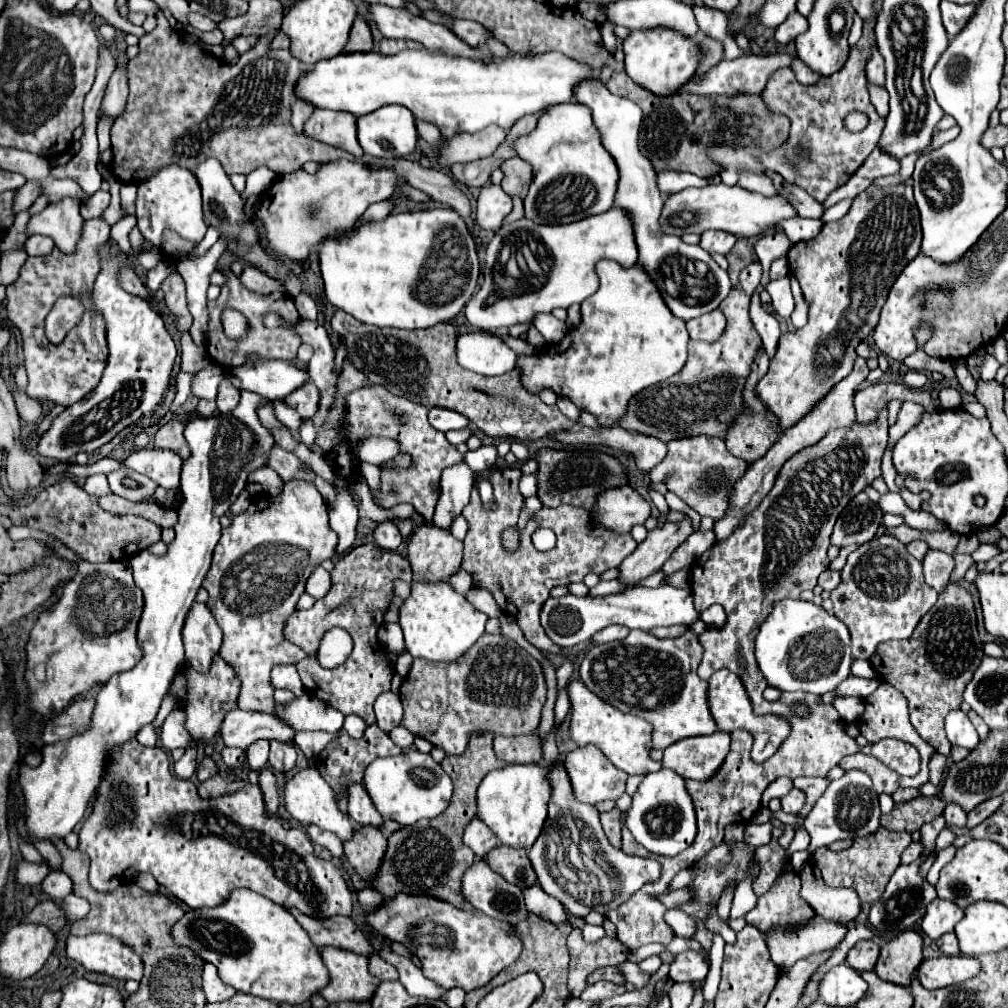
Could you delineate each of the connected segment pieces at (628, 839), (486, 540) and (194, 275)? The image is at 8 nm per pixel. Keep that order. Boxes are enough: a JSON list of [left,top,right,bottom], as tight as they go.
[[623,827,653,857],[461,467,637,653],[177,237,227,345]]

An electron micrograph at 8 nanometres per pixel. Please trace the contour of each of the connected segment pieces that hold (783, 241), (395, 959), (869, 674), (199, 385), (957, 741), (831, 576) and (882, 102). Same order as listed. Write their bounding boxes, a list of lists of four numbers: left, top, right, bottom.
[[755,233,791,287],[379,945,445,999],[853,661,875,679],[193,363,223,399],[945,709,979,749],[819,569,841,591],[869,87,889,117]]

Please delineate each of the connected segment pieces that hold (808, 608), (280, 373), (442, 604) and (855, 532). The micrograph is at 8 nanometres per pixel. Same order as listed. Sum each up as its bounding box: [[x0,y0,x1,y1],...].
[[755,599,853,695],[227,361,309,399],[399,583,487,661],[831,493,883,547]]

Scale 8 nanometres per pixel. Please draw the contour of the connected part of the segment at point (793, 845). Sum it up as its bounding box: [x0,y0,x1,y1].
[789,827,809,853]

